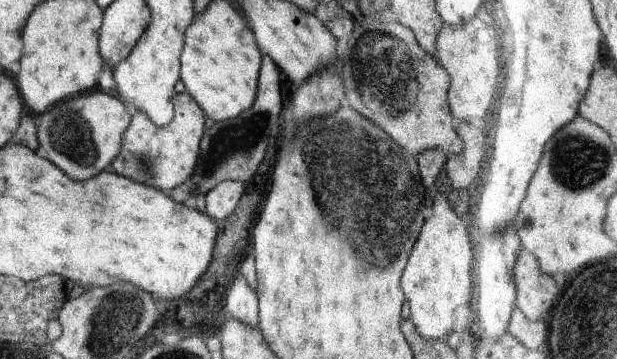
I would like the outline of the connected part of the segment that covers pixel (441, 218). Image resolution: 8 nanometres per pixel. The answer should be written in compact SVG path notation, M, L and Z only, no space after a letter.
M437 191L432 205L433 214L424 221L421 231L413 245L413 251L409 255L409 263L403 271L401 277L401 287L405 297L409 297L409 307L411 307L411 319L417 327L417 331L432 341L447 339L445 335L451 333L453 321L455 321L455 311L461 305L467 305L473 299L473 261L475 256L474 233L469 228L463 226L463 221L455 214L453 208L449 206L449 201L445 194Z

